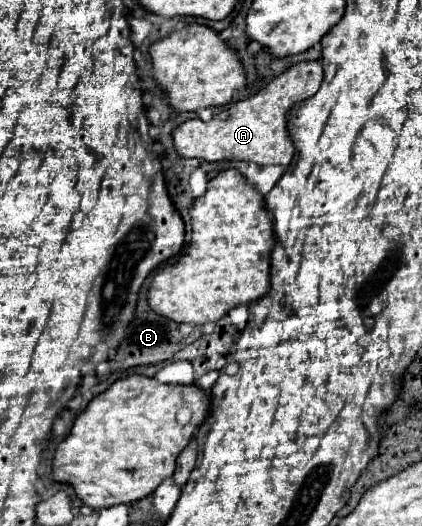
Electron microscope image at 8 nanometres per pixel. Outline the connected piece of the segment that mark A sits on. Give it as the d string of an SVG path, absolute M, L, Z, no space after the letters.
M302 61L272 79L256 95L246 97L232 107L214 115L208 123L202 119L188 119L172 131L176 153L184 159L204 159L204 161L246 161L264 165L282 165L288 167L294 157L294 143L286 131L286 111L308 97L312 97L322 83L322 65L320 61Z

